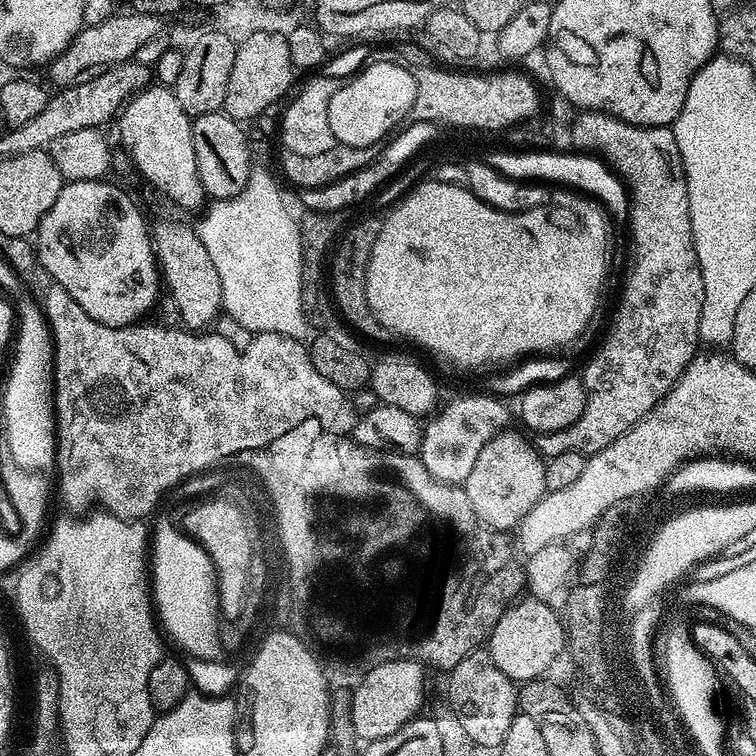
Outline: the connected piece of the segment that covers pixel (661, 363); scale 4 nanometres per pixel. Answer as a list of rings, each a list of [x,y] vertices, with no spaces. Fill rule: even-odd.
[[[580,110],[575,113],[570,142],[573,144],[571,147],[581,153],[601,157],[624,181],[630,193],[626,225],[632,231],[632,261],[628,264],[628,277],[624,280],[624,293],[620,296],[620,309],[612,320],[612,329],[582,371],[586,406],[574,426],[535,437],[534,447],[544,458],[565,454],[566,451],[580,452],[587,458],[598,450],[606,450],[610,442],[633,428],[675,386],[684,367],[697,355],[700,344],[698,322],[702,318],[704,287],[692,233],[688,179],[675,131],[668,126],[631,124],[605,112]]]

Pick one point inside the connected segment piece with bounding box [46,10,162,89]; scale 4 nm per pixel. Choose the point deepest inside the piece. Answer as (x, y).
(116, 41)

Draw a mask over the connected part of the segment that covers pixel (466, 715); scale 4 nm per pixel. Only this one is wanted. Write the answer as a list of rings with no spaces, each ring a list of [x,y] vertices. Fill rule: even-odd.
[[[472,651],[447,673],[447,707],[457,716],[459,725],[470,734],[477,749],[499,749],[502,738],[510,731],[510,722],[518,715],[517,685],[498,666],[494,666],[487,651]]]

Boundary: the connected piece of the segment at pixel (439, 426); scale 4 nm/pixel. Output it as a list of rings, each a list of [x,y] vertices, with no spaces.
[[[492,394],[485,395],[456,396],[444,409],[441,407],[435,414],[429,415],[423,425],[418,453],[420,463],[443,484],[463,485],[470,470],[474,470],[474,462],[478,454],[482,454],[482,448],[509,427],[505,401]]]

